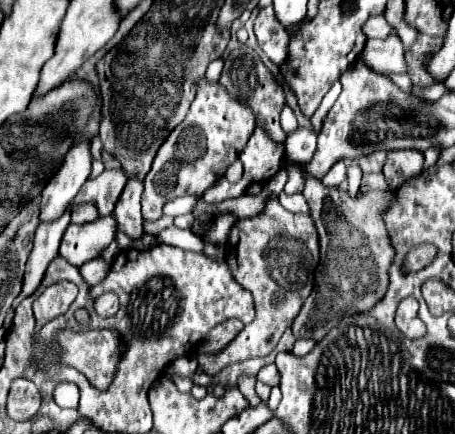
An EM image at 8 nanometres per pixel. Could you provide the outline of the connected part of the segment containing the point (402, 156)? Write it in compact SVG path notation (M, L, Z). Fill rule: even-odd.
M388 151L383 174L389 185L394 190L398 188L408 177L422 171L424 155L422 151Z

